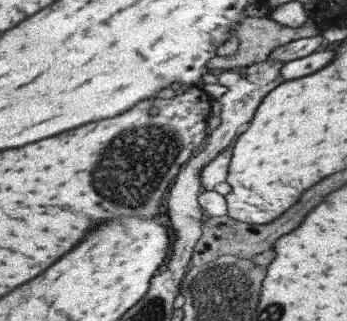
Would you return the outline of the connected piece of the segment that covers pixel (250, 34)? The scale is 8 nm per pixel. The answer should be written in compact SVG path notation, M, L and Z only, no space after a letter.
M314 16L306 19L306 22L299 26L298 28L288 28L287 26L282 26L272 19L264 17L244 17L239 25L235 28L236 40L238 40L238 48L234 50L234 54L228 57L214 56L210 58L207 62L207 68L212 71L228 71L230 69L238 70L242 66L245 68L248 65L253 65L254 63L259 63L260 61L266 60L268 54L282 46L282 44L288 44L287 42L292 42L292 40L298 40L298 38L308 38L314 35L320 34L321 29L316 24Z

